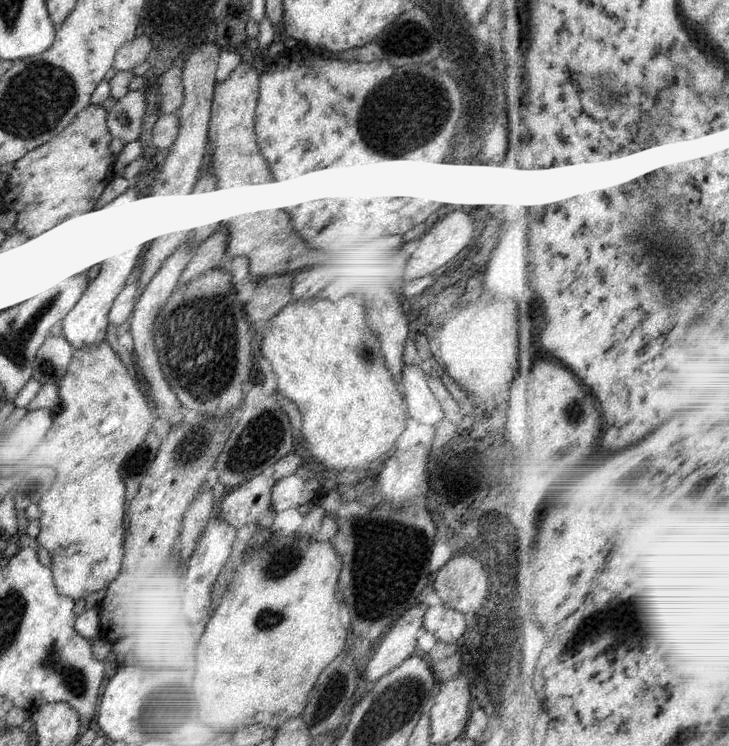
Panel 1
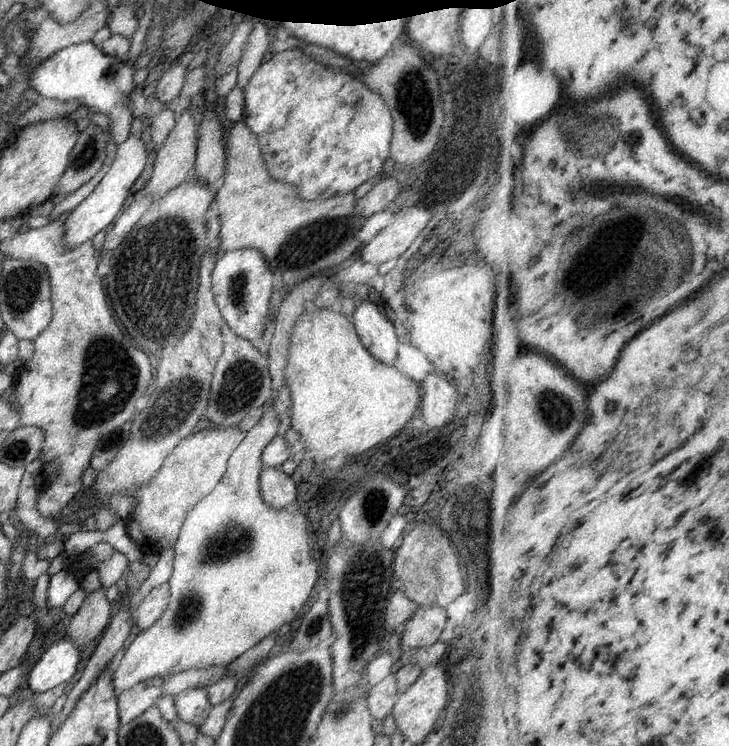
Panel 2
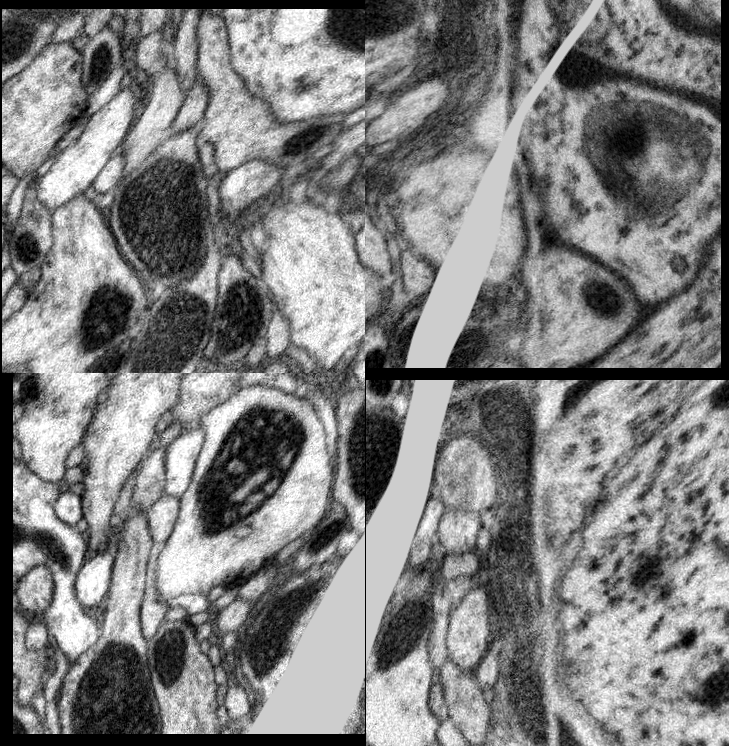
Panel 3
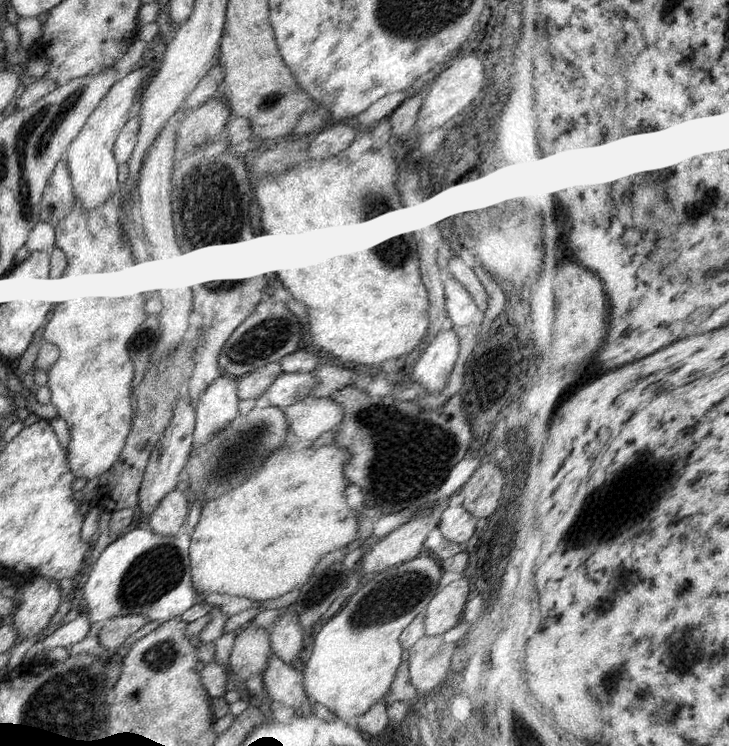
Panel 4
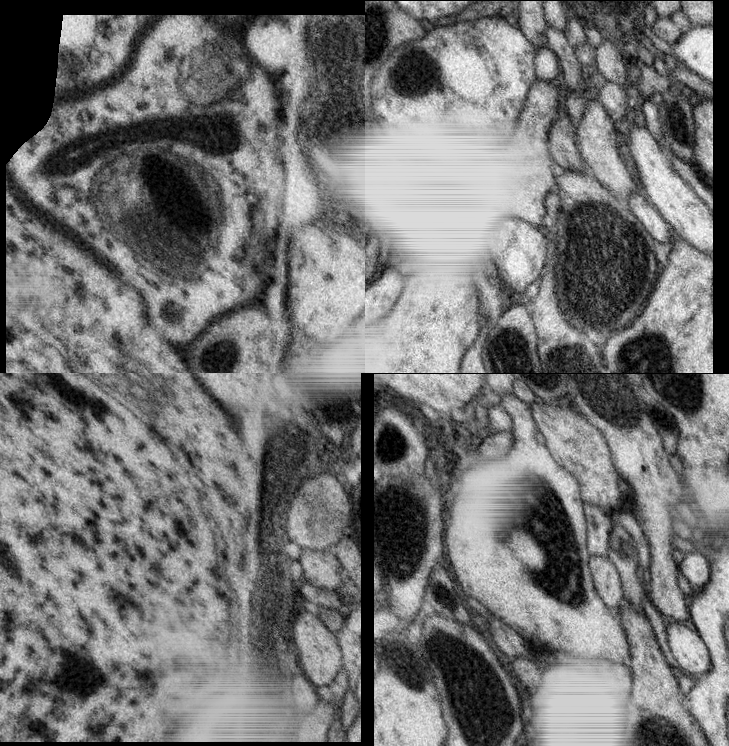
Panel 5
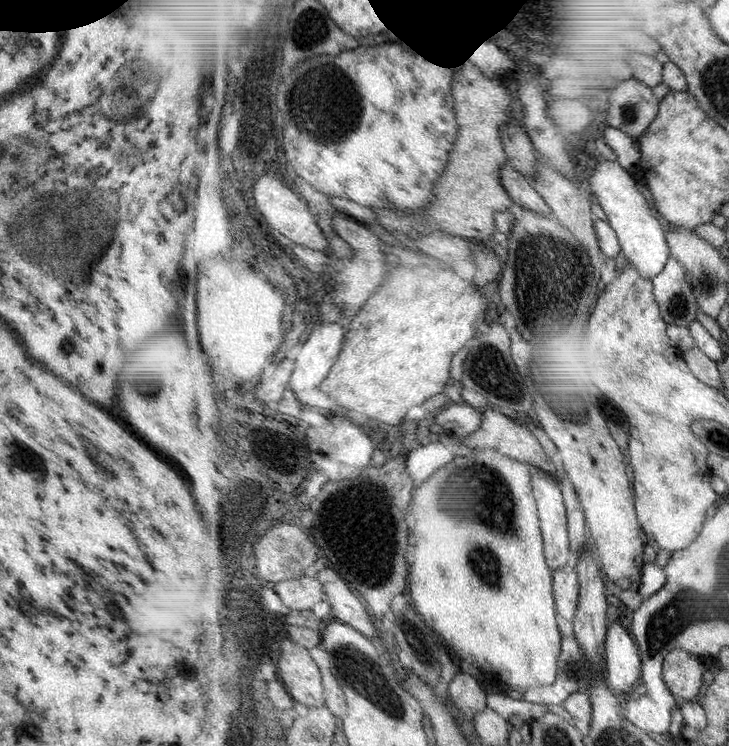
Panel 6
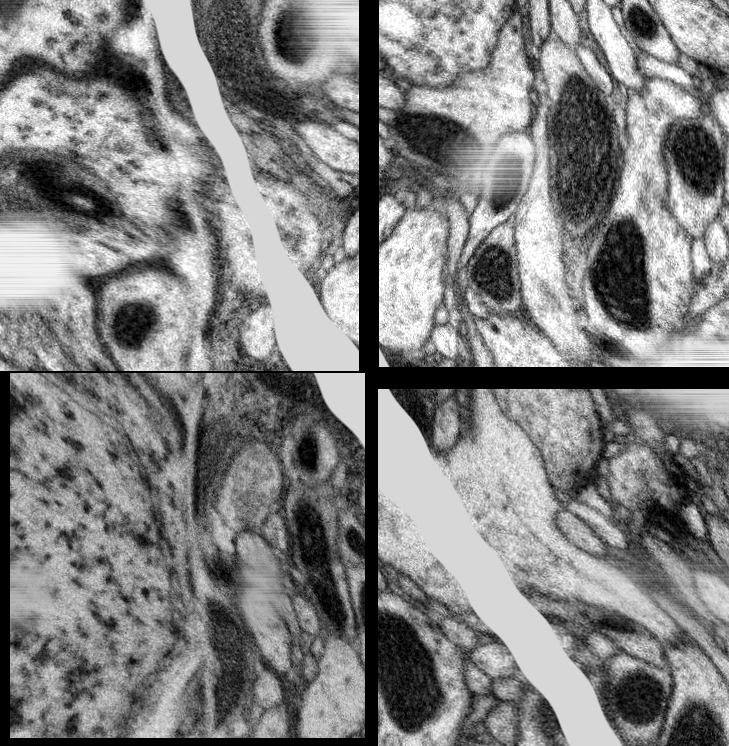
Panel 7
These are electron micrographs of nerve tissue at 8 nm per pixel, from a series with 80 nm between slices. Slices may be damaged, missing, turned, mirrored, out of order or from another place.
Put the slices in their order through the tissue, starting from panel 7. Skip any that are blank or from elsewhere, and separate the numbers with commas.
7, 2, 5, 3, 6, 1, 4

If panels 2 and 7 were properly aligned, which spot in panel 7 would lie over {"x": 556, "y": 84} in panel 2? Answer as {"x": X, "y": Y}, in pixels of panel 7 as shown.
{"x": 92, "y": 33}

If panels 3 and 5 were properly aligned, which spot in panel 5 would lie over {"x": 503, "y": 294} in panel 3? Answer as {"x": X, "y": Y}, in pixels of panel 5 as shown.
{"x": 304, "y": 355}

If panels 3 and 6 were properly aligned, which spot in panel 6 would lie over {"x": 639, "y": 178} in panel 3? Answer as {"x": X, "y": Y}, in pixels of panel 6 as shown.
{"x": 85, "y": 258}

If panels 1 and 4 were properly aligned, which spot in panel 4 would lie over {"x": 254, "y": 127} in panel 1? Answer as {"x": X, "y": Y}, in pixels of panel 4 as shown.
{"x": 267, "y": 9}

